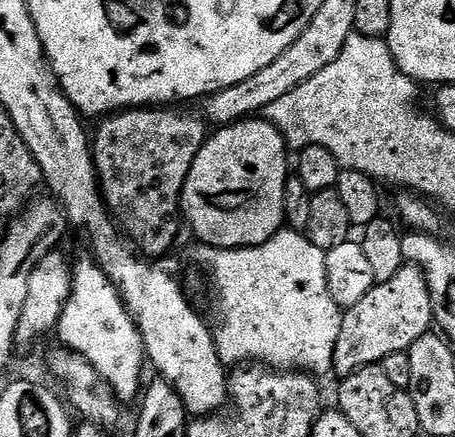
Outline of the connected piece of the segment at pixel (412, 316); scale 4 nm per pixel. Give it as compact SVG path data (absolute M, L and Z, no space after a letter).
M404 266L398 271L396 278L388 278L388 282L383 284L375 283L374 288L364 294L364 299L356 302L356 306L345 309L340 338L336 342L333 375L345 378L362 368L381 365L382 360L388 358L388 354L409 353L412 344L421 336L427 335L433 324L434 307L426 279L418 268Z

